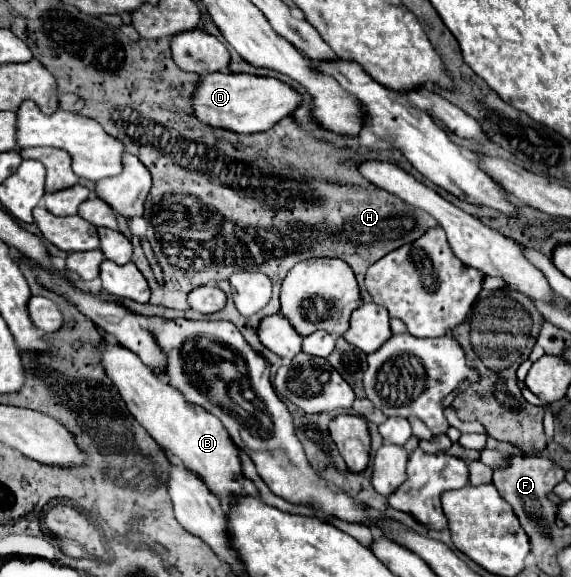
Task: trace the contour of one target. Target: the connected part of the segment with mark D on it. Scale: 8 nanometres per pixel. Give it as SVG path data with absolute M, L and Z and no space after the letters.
M209 73L201 79L193 97L193 113L211 127L223 127L237 133L257 133L275 127L281 119L289 117L303 97L275 77L257 77L249 73Z

